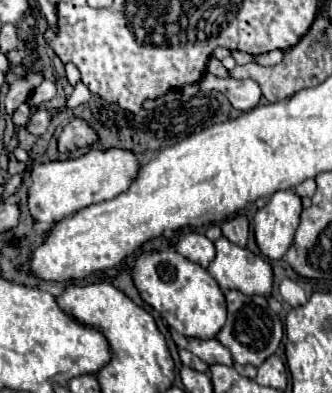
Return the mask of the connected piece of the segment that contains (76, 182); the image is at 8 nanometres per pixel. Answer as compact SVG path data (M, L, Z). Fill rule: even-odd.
M109 148L109 150L89 150L87 154L71 160L43 162L31 170L29 186L29 210L33 218L41 224L57 224L67 216L73 216L89 204L97 204L117 194L125 192L131 186L131 180L139 174L143 156L133 150Z

